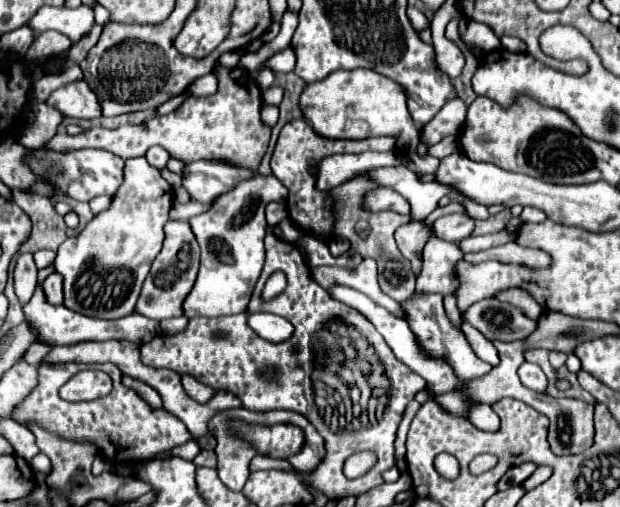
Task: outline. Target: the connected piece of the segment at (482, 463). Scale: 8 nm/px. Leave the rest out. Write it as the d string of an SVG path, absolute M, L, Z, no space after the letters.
M478 455L478 457L472 459L472 463L470 463L470 473L472 473L472 475L480 475L480 473L492 469L492 467L496 465L496 461L498 461L498 459L496 459L494 455Z

